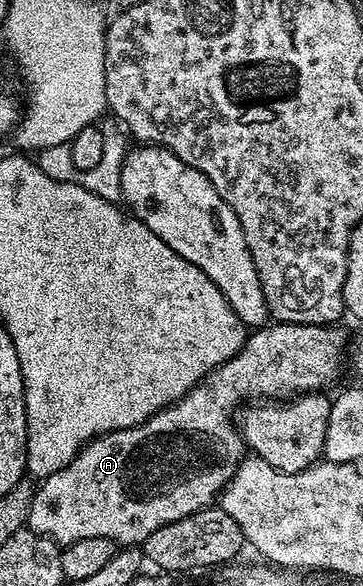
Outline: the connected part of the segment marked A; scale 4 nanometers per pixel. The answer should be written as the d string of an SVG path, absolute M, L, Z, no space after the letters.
M286 321L280 323L266 323L261 326L259 329L254 329L252 332L246 336L245 346L239 350L237 354L235 354L231 360L225 361L221 364L221 366L212 373L209 374L208 378L201 382L200 385L197 385L193 390L187 394L186 397L181 397L177 400L174 405L169 405L165 409L160 409L160 411L155 414L153 417L148 417L148 419L142 423L142 425L136 425L135 427L131 427L130 429L116 429L113 433L105 433L101 437L95 437L92 441L89 442L85 448L79 451L79 455L75 459L71 459L71 463L67 463L67 467L63 467L63 471L55 471L55 475L51 475L50 477L44 478L36 486L33 502L31 503L31 515L29 516L28 528L32 529L34 533L37 534L38 537L49 537L51 540L56 541L58 545L64 547L70 545L71 543L75 543L79 539L99 539L100 537L106 537L107 539L111 539L114 541L119 547L137 547L140 546L147 539L147 535L151 535L151 531L159 531L159 527L163 527L167 523L175 523L179 519L183 519L187 515L191 515L195 511L199 511L200 509L204 509L206 507L212 506L214 502L218 500L221 496L222 489L228 485L229 480L235 476L237 473L237 468L241 466L241 462L245 460L247 456L247 446L244 441L241 439L241 435L238 429L238 426L235 424L235 414L238 412L237 405L244 406L246 403L252 402L254 399L292 399L303 393L315 393L318 391L328 390L328 385L333 385L337 381L337 376L341 373L341 364L346 364L347 361L347 345L345 349L345 333L338 327L336 324L332 325L292 325L291 323L287 323Z

